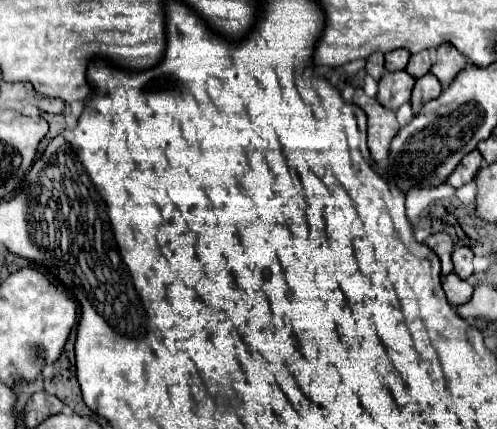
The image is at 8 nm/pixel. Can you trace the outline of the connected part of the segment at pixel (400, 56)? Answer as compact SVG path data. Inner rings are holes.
M396 50L396 52L386 54L386 70L388 70L388 72L404 70L406 64L408 64L408 58L410 58L410 54L404 52L404 50Z

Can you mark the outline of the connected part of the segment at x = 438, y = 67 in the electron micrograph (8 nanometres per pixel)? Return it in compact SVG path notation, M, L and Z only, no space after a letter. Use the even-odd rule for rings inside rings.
M442 44L436 50L436 62L432 64L430 72L446 88L458 76L458 72L462 72L464 68L466 68L464 56L460 56L460 52L456 52L456 48L452 48L450 44Z

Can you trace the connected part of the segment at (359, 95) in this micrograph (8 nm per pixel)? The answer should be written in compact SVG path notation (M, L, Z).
M362 88L356 90L352 102L360 106L368 116L368 150L372 158L376 162L384 162L390 154L390 142L400 130L396 114L384 108L376 98L366 96Z

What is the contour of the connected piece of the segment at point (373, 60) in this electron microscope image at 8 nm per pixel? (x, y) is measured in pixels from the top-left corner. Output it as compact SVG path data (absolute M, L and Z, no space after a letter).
M376 52L376 54L372 54L372 56L368 58L368 62L366 62L366 74L372 76L374 80L380 80L382 72L384 72L384 54Z

